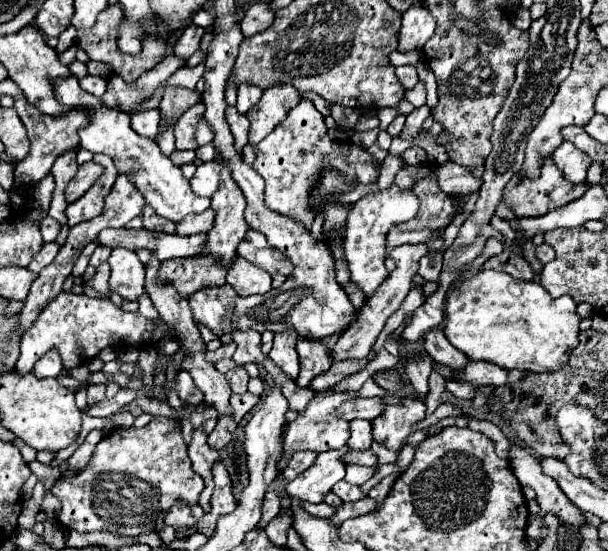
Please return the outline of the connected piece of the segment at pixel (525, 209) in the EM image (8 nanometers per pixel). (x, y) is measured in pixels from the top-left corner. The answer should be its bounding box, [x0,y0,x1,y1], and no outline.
[504,159,586,217]

